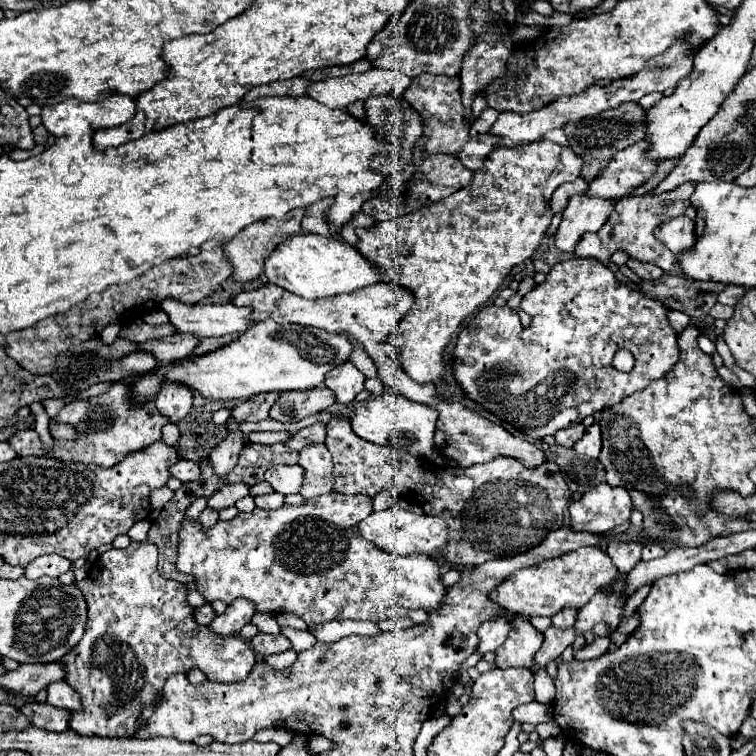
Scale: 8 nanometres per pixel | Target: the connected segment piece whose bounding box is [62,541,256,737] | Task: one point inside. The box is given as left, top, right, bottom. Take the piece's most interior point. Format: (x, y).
(140, 628)

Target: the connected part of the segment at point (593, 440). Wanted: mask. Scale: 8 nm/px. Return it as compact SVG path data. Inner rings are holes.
M594 423L586 429L584 437L574 445L574 451L576 453L582 453L582 455L588 455L588 457L598 457L600 455L600 449L602 449L602 435L600 435L600 425Z

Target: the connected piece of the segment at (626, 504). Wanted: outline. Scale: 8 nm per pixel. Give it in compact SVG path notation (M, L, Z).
M600 483L592 487L580 501L572 501L570 507L570 527L574 531L608 533L630 519L632 501L624 487L612 487Z

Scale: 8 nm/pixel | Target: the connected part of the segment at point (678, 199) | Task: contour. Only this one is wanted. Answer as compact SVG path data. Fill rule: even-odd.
M684 183L672 191L666 193L646 193L646 195L626 195L622 199L618 199L614 213L608 217L608 221L602 225L600 231L596 233L586 233L582 235L582 239L576 245L574 255L594 255L596 259L604 259L604 263L608 261L608 257L618 251L624 249L630 257L644 261L644 263L654 263L660 269L668 271L672 269L672 265L676 263L676 257L662 247L662 243L654 237L654 229L660 223L666 223L678 215L684 215L688 207L692 207L690 197L696 189L696 183Z

